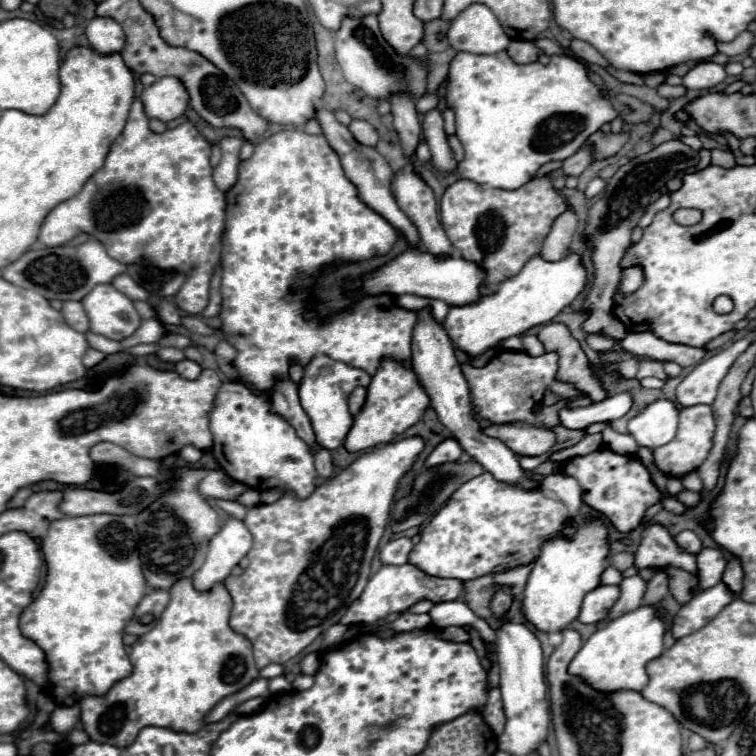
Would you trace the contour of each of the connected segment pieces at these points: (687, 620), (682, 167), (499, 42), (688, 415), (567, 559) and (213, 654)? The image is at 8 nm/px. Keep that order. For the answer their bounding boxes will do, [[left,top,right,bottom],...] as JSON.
[[671,583,737,639],[585,139,699,341],[447,3,511,53],[653,405,715,477],[523,517,609,631],[81,579,259,747]]

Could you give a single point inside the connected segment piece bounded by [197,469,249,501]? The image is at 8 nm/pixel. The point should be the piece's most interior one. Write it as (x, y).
(216, 484)

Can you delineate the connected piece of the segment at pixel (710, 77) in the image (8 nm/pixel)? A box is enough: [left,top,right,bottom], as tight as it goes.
[683,61,727,89]

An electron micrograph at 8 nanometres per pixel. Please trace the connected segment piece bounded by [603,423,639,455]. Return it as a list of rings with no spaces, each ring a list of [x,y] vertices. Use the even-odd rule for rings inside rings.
[[[607,423],[605,425],[605,431],[603,431],[603,443],[615,451],[615,453],[625,453],[625,449],[639,449],[639,445],[635,443],[635,439],[631,435],[621,435],[617,431],[611,429],[611,425]]]

